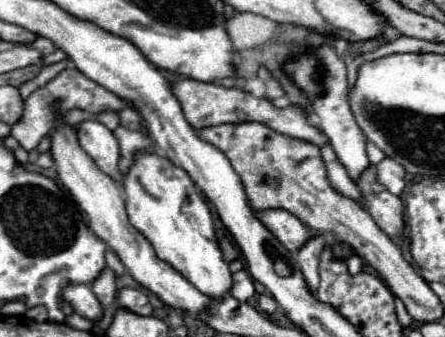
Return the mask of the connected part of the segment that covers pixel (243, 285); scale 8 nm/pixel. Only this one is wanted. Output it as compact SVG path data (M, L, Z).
M245 269L233 273L233 287L231 287L229 295L239 301L247 301L253 297L253 293L255 293L255 289L253 289L253 279L249 277L249 273Z

